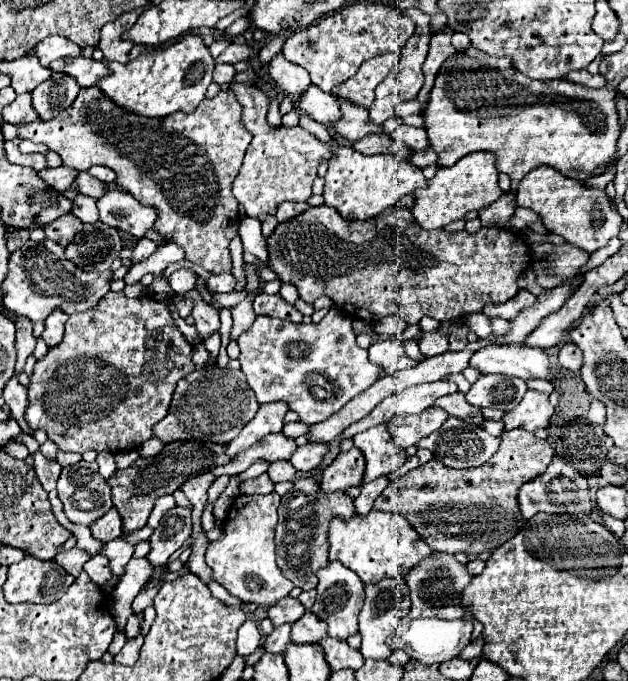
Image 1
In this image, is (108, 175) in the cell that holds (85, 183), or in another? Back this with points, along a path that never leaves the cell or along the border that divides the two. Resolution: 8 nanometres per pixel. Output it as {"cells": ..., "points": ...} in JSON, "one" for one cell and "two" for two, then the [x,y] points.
{"cells":"two","points":[[88,171],[92,176],[98,178],[100,182],[103,182],[108,187]]}

